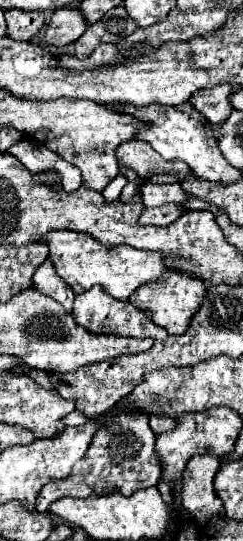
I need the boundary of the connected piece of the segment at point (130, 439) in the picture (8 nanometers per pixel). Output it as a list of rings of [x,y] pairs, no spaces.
[[[117,414],[117,418],[105,418],[105,426],[93,434],[93,442],[85,456],[77,461],[71,476],[65,480],[47,482],[37,500],[37,510],[47,512],[49,506],[65,496],[87,498],[93,494],[109,494],[119,490],[125,496],[131,496],[139,488],[157,486],[161,478],[161,466],[153,452],[155,434],[145,418],[145,414]]]

